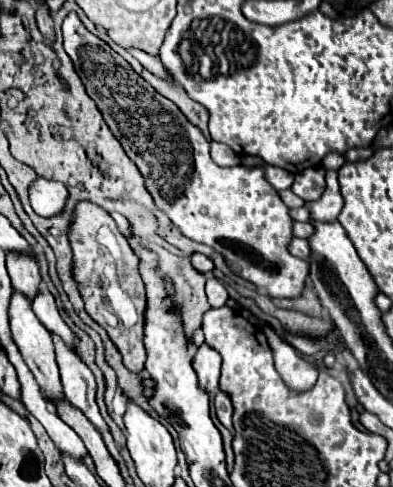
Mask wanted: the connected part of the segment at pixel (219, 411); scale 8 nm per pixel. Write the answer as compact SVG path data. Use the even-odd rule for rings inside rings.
M218 392L214 398L214 408L216 408L216 416L218 420L232 430L232 404L230 404L230 396L226 396L224 392Z

